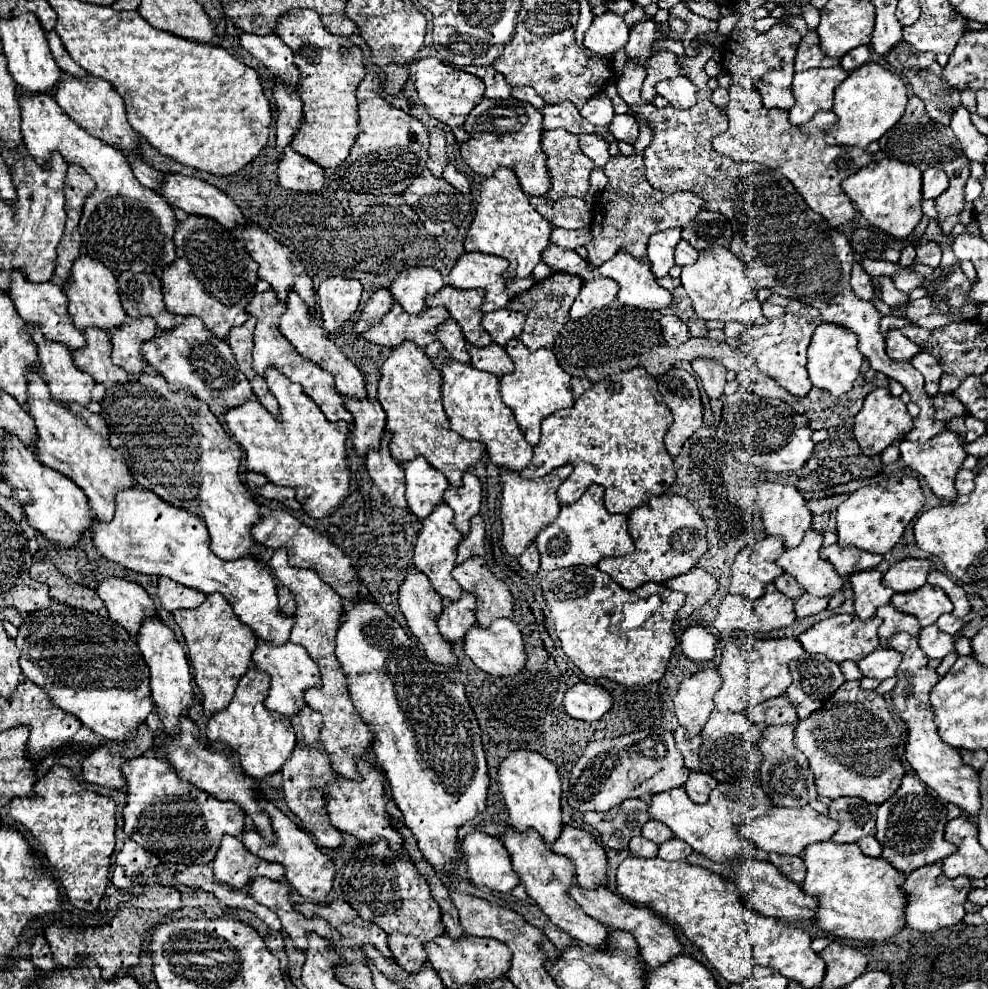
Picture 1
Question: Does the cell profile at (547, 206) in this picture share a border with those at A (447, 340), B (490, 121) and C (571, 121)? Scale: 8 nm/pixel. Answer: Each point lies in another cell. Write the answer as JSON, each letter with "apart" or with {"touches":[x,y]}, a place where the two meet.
{"A":"apart","B":{"touches":[537,195]},"C":"apart"}

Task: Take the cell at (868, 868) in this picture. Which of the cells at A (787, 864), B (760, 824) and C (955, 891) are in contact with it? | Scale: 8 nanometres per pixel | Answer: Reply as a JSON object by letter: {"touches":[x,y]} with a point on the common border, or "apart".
{"A":{"touches":[805,869]},"B":{"touches":[814,843]},"C":{"touches":[906,900]}}

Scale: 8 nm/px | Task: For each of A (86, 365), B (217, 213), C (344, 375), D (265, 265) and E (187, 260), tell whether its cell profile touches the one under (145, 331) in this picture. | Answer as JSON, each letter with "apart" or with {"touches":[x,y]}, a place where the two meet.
{"A":{"touches":[112,360]},"B":"apart","C":"apart","D":"apart","E":"apart"}

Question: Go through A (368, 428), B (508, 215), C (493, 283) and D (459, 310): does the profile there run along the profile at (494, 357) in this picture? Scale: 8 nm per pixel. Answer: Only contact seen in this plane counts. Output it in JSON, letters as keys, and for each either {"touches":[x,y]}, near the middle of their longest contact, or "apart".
{"A":"apart","B":"apart","C":"apart","D":{"touches":[480,346]}}

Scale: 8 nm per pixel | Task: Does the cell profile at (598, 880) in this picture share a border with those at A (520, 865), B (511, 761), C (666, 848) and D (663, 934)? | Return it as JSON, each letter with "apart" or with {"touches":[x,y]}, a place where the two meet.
{"A":{"touches":[568,859]},"B":{"touches":[557,837]},"C":"apart","D":{"touches":[591,888]}}

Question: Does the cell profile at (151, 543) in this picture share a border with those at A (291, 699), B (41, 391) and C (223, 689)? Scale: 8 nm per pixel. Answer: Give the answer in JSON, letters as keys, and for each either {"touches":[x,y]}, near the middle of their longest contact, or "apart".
{"A":{"touches":[271,643]},"B":{"touches":[115,506]},"C":{"touches":[234,612]}}

